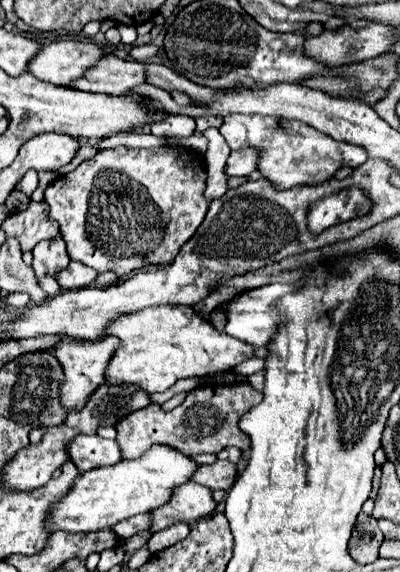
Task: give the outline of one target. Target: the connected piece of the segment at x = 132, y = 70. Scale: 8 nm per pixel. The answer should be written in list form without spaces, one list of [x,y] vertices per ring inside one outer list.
[[[115,54],[103,56],[95,68],[91,68],[81,80],[71,86],[85,92],[103,94],[127,94],[129,90],[147,82],[145,64],[137,60],[121,60]]]

